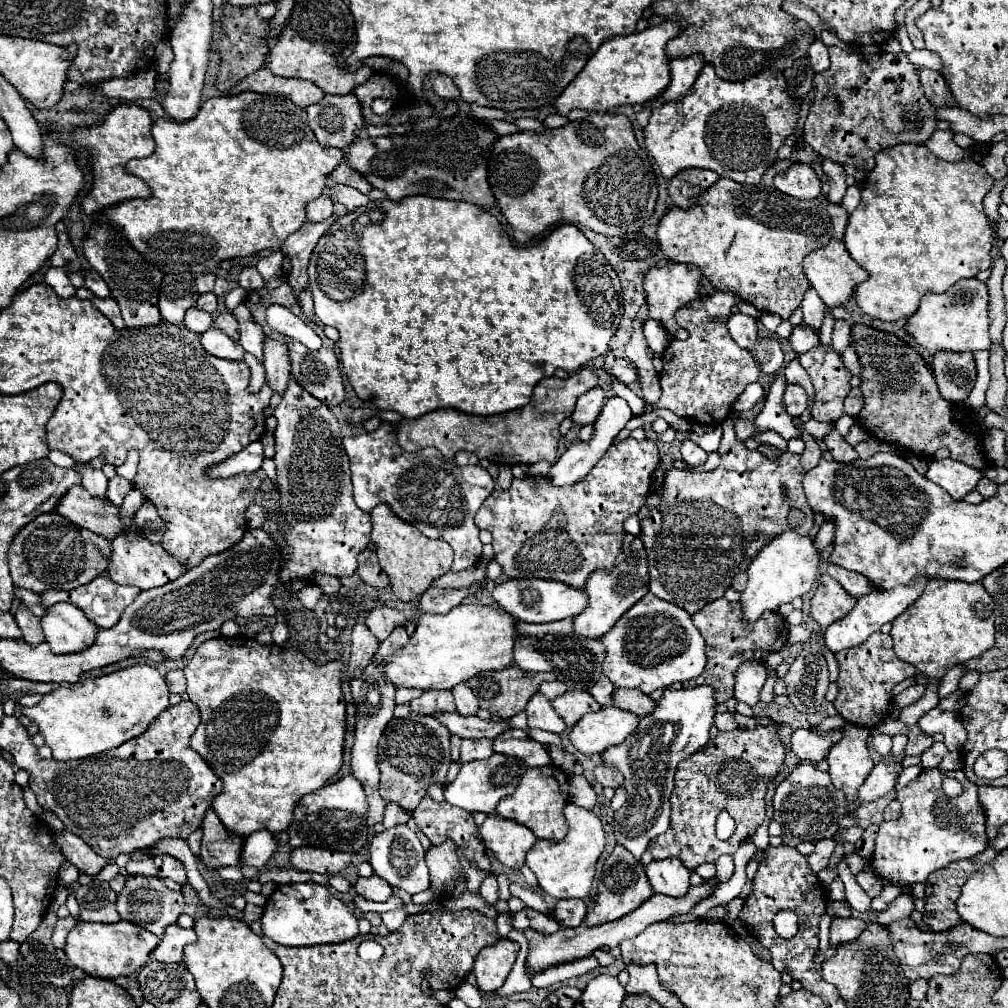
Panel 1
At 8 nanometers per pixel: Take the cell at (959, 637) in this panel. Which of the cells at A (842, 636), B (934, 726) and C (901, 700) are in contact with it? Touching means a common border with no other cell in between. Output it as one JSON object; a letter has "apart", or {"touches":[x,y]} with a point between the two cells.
{"A":{"touches":[912,603]},"B":{"touches":[925,712]},"C":{"touches":[917,700]}}

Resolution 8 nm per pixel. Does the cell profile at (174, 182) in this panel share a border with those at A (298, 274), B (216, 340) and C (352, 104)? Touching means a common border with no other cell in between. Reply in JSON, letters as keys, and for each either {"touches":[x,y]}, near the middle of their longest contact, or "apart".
{"A":{"touches":[289,235]},"B":"apart","C":{"touches":[315,136]}}

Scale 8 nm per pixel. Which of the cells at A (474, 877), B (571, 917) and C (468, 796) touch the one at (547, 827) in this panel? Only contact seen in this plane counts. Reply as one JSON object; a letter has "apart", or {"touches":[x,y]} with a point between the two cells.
{"A":"apart","B":"apart","C":{"touches":[511,793]}}

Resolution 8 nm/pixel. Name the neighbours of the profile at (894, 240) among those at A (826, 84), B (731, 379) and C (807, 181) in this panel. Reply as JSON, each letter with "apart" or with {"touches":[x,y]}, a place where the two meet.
{"A":{"touches":[891,146]},"B":"apart","C":"apart"}

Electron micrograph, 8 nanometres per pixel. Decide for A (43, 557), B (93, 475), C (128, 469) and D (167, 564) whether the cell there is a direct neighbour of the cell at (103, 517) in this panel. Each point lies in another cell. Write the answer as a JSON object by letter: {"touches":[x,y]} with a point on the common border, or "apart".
{"A":{"touches":[81,525]},"B":{"touches":[90,493]},"C":"apart","D":{"touches":[124,532]}}

